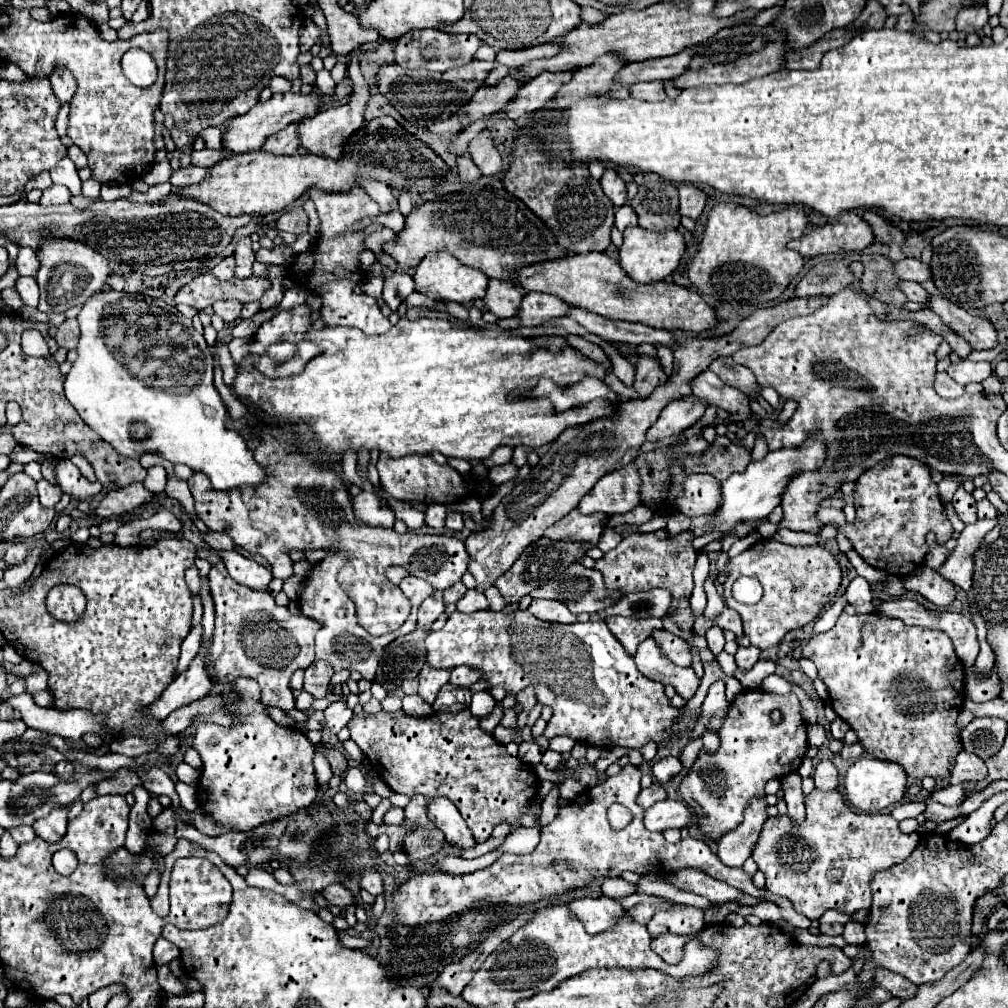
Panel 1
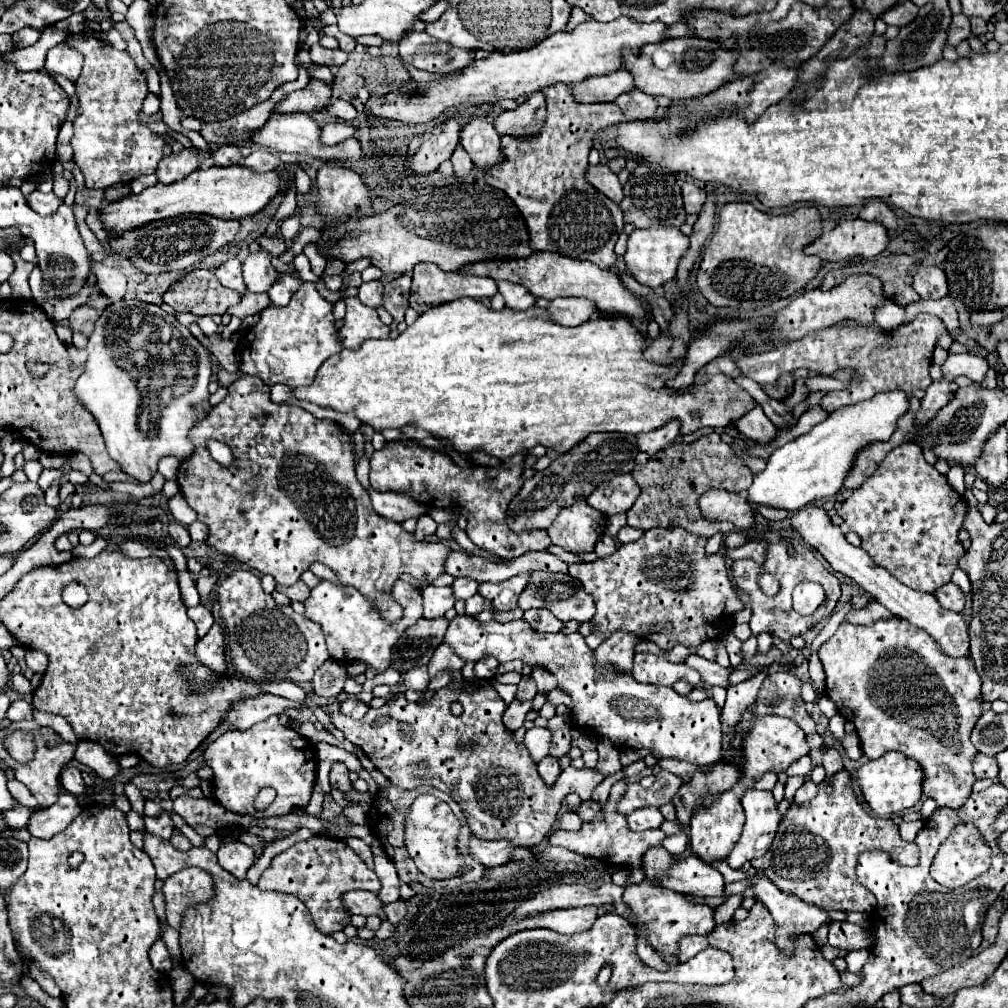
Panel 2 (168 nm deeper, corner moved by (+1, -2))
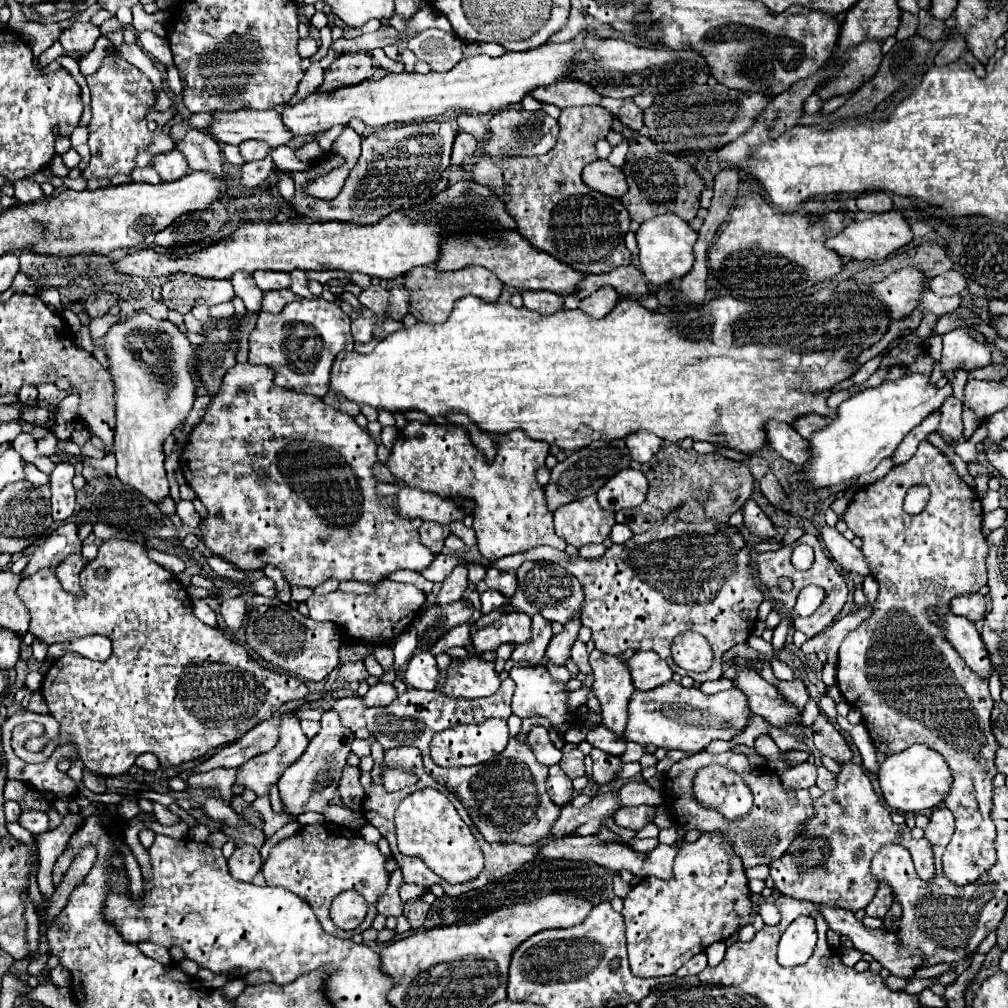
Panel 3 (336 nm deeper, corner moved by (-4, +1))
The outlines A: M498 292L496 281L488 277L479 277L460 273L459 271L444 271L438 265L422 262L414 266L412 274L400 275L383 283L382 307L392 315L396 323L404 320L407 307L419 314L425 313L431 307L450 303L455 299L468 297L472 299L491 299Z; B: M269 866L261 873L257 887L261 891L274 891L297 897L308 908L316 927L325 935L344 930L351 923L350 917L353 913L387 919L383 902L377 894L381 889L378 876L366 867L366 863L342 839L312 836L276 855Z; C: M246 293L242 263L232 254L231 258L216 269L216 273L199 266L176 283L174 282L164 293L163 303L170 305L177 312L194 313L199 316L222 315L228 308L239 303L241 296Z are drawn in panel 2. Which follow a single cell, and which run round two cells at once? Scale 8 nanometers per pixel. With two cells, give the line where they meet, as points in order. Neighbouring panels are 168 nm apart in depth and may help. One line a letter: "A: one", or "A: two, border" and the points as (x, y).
A: two, border (410, 275), (409, 291), (409, 306)
B: two, border (376, 894), (364, 889), (347, 890), (340, 899), (342, 905), (350, 914)
C: two, border (215, 273), (215, 277), (222, 284), (233, 288), (241, 295)

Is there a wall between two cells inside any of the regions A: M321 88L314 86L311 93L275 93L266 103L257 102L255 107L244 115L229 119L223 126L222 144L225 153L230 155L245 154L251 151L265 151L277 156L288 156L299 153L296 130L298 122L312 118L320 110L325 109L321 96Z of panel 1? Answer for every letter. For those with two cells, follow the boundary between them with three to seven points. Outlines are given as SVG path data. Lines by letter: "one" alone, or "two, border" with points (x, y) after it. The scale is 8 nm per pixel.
A: two, border (297, 123), (293, 122), (271, 134), (261, 144), (261, 149)

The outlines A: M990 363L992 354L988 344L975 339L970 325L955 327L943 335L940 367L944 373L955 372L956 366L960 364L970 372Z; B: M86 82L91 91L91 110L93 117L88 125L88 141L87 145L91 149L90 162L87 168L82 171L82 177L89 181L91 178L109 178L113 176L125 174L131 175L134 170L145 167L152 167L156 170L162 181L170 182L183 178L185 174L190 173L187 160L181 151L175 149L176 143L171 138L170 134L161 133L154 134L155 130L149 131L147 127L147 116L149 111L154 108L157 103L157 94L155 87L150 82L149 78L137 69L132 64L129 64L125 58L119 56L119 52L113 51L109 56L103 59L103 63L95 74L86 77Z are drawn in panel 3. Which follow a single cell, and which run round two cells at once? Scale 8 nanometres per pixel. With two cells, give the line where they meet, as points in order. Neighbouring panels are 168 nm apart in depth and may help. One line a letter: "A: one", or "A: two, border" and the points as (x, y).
A: one
B: two, border (174, 149), (165, 153), (158, 153), (151, 160), (152, 166)

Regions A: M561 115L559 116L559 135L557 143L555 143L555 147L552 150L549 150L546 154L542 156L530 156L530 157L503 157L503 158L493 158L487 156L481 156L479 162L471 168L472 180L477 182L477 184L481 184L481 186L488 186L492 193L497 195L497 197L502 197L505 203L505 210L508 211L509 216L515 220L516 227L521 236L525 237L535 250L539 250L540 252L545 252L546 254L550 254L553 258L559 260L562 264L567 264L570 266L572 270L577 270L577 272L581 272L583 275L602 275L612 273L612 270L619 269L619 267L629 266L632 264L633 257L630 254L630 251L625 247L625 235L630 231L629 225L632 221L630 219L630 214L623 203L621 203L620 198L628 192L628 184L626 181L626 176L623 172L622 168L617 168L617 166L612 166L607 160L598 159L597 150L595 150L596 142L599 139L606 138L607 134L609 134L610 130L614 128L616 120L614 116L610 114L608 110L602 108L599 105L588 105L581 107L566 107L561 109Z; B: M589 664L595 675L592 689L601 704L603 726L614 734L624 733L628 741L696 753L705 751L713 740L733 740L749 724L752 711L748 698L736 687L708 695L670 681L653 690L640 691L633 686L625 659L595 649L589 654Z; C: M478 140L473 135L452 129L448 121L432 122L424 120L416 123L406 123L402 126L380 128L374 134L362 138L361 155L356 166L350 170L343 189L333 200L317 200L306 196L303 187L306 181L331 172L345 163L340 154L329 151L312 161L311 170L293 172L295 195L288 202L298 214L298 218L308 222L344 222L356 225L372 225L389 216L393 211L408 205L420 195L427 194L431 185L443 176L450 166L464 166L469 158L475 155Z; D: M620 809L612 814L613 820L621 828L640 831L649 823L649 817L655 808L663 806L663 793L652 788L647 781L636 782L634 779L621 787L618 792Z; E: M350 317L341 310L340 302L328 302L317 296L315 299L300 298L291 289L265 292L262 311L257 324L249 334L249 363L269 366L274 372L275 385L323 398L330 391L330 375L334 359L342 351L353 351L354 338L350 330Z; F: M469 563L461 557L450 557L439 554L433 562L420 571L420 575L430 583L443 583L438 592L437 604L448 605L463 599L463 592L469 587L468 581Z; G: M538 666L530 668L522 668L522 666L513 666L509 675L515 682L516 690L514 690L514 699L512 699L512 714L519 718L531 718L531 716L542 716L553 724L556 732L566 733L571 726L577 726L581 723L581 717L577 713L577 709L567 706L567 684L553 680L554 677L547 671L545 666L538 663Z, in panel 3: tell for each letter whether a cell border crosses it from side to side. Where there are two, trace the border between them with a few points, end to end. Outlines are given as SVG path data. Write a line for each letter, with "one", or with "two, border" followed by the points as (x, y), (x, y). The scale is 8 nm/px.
A: two, border (598, 159), (590, 161), (581, 170), (582, 181), (588, 187), (600, 193), (619, 199)
B: two, border (635, 688), (628, 701), (624, 732)
C: two, border (457, 132), (451, 147), (449, 159), (451, 165)
D: two, border (620, 807), (622, 805), (644, 804), (651, 805), (654, 808)
E: two, border (300, 298), (291, 301), (276, 313), (262, 311)
F: two, border (468, 564), (459, 563), (444, 578), (443, 582)
G: one

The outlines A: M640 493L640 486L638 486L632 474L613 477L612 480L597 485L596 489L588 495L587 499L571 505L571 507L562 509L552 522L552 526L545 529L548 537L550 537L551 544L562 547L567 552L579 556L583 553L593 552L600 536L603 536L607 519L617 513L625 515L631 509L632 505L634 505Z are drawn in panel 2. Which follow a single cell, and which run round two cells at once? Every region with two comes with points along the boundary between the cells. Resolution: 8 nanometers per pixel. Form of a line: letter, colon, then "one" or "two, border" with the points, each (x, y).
A: two, border (585, 499), (596, 509), (607, 518)

